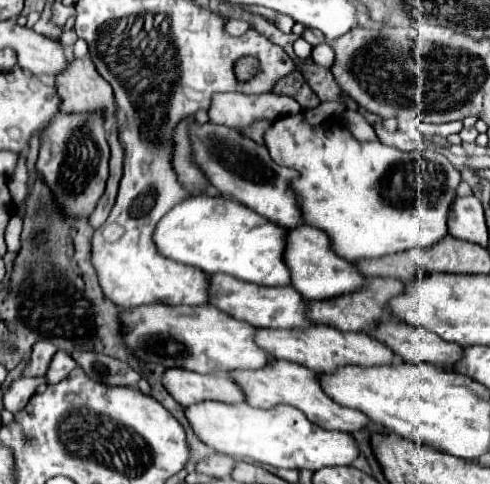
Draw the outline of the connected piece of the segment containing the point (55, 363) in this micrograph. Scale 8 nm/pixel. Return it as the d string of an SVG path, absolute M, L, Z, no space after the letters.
M57 351L55 357L53 357L53 361L51 361L51 365L49 365L49 371L45 373L47 383L49 383L49 385L59 383L59 381L65 379L75 367L77 367L77 361L73 361L73 357L71 357L69 353Z

